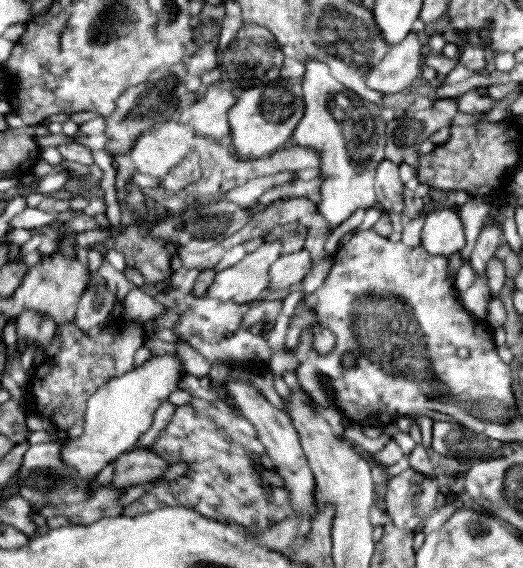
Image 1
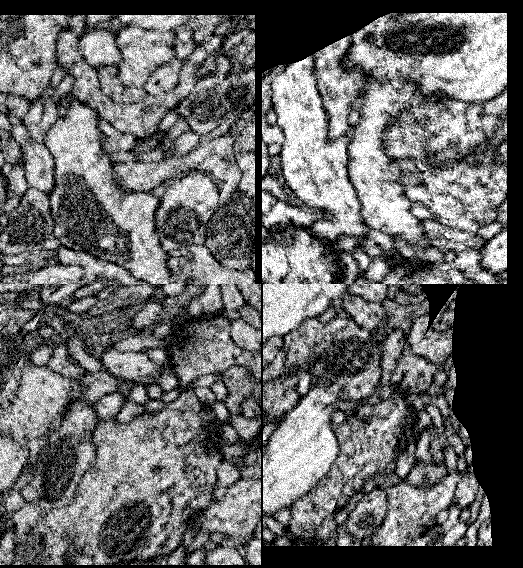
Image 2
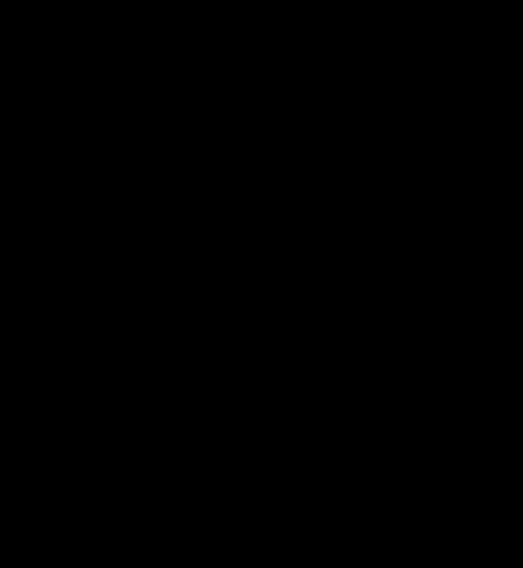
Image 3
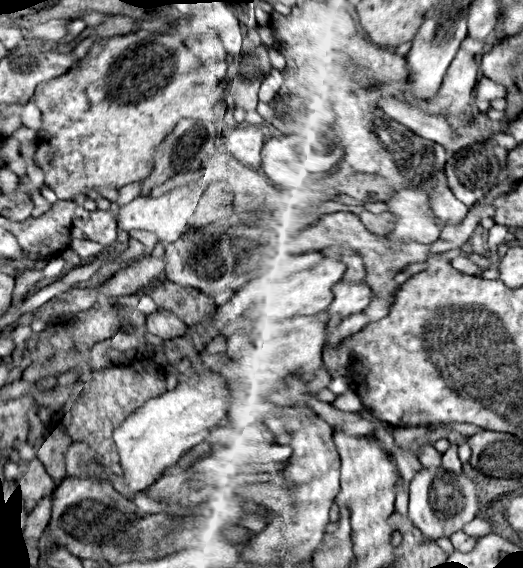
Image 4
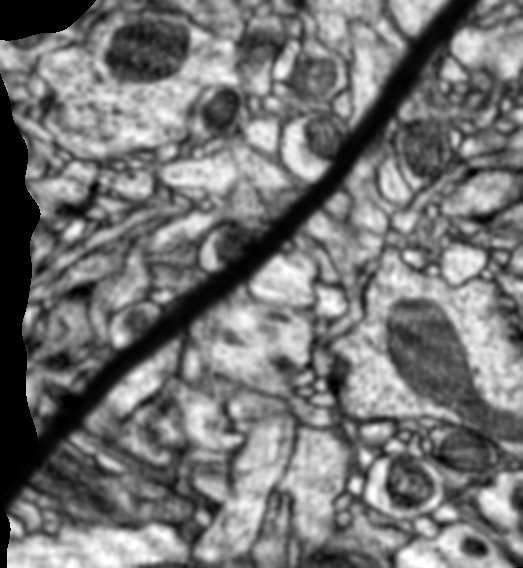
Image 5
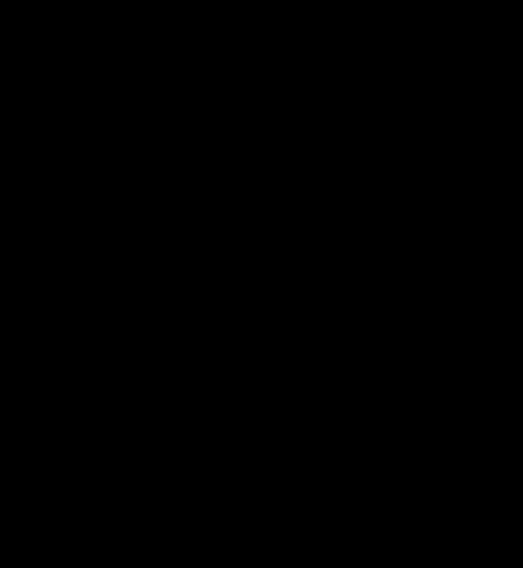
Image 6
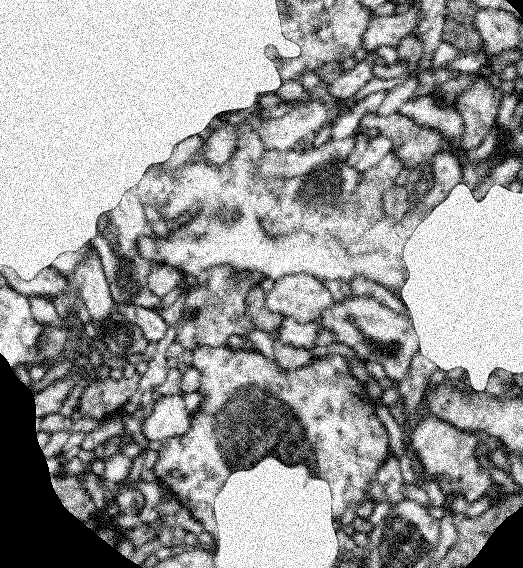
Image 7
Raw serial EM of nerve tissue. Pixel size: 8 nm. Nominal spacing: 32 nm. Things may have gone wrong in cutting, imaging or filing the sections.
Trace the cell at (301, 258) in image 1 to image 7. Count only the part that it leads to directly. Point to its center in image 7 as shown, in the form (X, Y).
(293, 334)

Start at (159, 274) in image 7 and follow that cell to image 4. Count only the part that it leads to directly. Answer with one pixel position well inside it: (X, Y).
(368, 187)

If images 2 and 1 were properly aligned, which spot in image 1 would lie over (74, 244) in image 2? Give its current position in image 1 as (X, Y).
(371, 107)

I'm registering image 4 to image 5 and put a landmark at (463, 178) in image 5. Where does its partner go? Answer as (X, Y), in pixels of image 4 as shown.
(513, 188)

